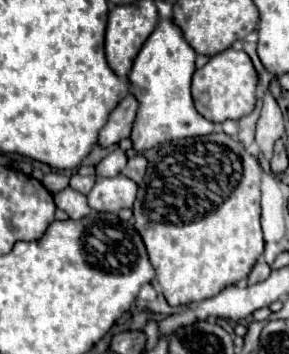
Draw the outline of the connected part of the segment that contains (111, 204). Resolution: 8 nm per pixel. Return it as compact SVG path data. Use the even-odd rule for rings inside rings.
M122 173L110 179L104 177L104 179L98 179L92 191L88 193L88 205L94 211L116 213L124 207L132 207L136 199L136 189L138 189L136 183Z

